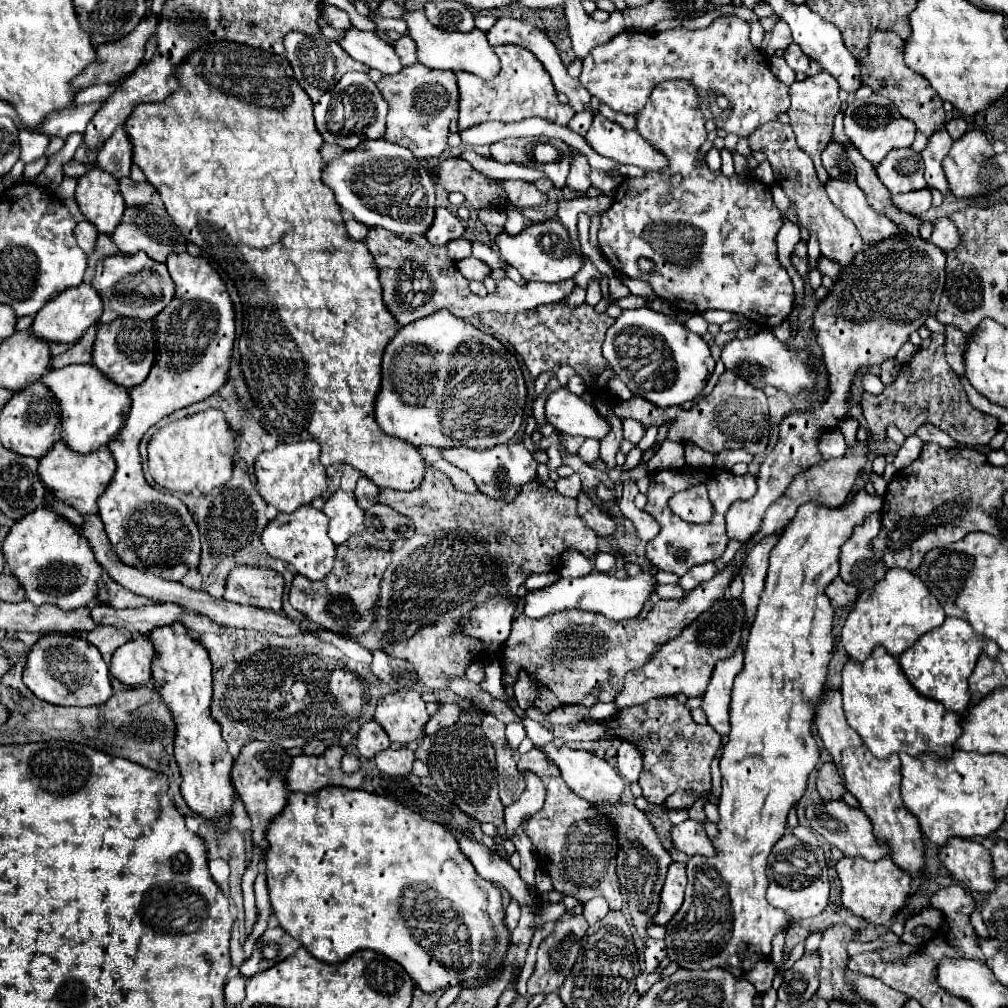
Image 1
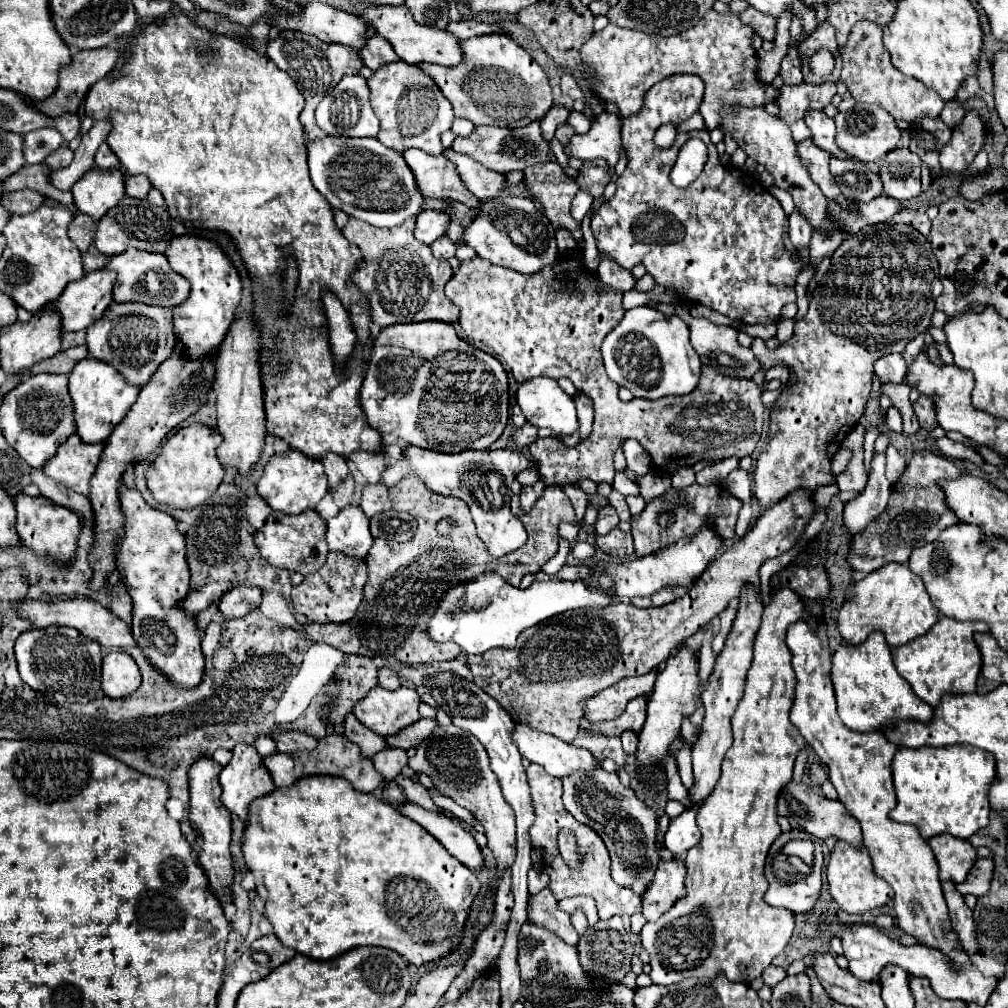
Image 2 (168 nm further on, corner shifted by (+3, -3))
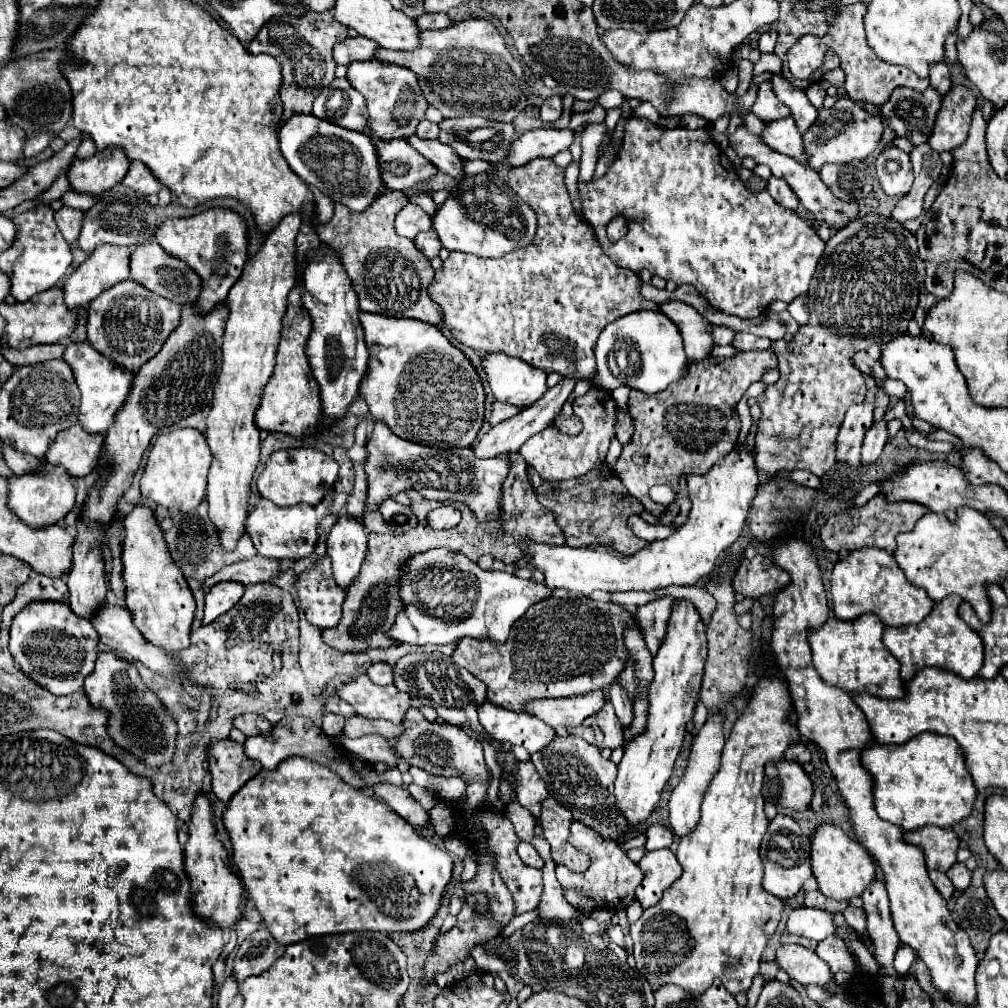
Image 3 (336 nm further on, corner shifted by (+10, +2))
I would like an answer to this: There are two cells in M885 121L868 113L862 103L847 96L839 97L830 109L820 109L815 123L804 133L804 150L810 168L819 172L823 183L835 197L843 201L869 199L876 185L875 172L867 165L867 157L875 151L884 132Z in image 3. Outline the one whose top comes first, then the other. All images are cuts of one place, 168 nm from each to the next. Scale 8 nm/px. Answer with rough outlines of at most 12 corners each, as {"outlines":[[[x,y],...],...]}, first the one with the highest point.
{"outlines":[[[839,97],[804,133],[810,168],[867,160],[885,121]],[[867,160],[824,164],[819,175],[843,201],[867,200],[876,185]]]}

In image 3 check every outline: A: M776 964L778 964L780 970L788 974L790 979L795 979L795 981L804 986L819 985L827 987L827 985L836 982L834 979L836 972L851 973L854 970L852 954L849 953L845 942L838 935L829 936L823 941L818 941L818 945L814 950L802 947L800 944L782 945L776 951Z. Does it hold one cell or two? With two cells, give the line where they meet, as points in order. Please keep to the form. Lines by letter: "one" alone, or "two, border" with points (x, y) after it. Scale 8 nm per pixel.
A: two, border (814, 950), (825, 962), (834, 973)

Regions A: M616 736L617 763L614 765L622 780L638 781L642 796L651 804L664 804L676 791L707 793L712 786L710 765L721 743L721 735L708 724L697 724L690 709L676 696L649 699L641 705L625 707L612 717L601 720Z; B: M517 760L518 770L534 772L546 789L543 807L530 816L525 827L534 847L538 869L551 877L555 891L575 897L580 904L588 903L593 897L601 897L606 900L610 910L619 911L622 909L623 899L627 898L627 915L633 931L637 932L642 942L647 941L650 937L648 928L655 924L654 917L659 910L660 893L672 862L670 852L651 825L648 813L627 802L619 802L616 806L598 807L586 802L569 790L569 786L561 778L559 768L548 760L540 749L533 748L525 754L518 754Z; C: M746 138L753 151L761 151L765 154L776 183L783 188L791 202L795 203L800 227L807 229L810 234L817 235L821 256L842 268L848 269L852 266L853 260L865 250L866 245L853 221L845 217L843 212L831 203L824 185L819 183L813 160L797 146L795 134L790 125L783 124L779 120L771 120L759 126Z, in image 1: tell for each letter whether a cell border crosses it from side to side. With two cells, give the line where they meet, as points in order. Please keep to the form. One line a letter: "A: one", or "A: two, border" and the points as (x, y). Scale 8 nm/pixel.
A: two, border (619, 741), (630, 742), (641, 755), (642, 765), (638, 780)
B: two, border (596, 807), (610, 818), (616, 828), (618, 850), (615, 870), (624, 897)
C: one

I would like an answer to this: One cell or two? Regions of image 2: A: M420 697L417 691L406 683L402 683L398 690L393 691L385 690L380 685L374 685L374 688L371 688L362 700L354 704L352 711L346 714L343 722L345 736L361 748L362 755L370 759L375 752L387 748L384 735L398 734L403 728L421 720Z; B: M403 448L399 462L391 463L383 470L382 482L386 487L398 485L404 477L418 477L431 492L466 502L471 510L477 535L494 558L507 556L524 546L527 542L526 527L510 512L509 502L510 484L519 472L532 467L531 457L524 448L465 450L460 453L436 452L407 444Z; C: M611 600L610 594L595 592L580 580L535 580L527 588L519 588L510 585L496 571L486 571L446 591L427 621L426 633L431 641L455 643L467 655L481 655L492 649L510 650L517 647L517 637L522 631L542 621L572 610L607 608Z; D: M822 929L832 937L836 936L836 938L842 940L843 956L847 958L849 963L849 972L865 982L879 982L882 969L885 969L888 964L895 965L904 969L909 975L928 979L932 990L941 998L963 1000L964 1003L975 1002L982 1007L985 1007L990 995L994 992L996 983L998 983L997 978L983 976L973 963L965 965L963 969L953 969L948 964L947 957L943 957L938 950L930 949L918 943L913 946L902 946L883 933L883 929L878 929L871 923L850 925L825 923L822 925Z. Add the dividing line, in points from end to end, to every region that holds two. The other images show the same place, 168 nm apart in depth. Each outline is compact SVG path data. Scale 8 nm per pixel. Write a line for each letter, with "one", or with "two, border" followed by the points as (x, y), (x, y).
A: two, border (352, 711), (353, 715), (364, 725), (383, 737)
B: one
C: one
D: one

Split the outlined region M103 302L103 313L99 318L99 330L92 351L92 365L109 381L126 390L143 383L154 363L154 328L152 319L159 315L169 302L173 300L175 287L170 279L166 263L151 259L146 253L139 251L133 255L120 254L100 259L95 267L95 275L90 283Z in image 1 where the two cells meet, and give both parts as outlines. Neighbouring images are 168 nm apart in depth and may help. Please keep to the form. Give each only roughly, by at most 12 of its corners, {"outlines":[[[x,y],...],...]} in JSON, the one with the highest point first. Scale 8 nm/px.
{"outlines":[[[142,251],[100,259],[90,284],[117,318],[152,320],[175,292]],[[152,320],[99,324],[92,365],[126,390],[149,376]]]}

